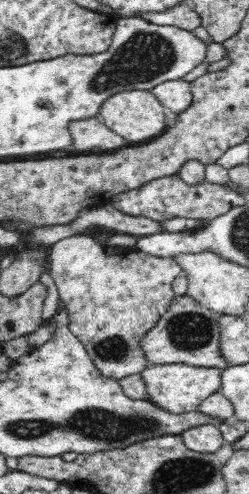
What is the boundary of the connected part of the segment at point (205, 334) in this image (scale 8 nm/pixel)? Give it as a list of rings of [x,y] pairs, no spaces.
[[[176,296],[169,311],[162,315],[157,325],[143,337],[143,350],[151,364],[184,363],[193,367],[214,367],[224,370],[229,367],[221,352],[221,326],[219,314],[197,303],[192,297]]]

